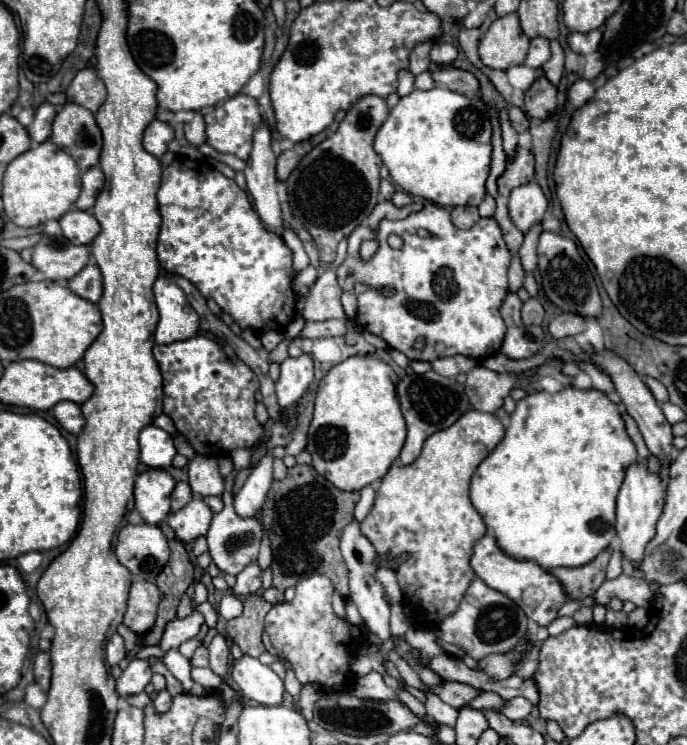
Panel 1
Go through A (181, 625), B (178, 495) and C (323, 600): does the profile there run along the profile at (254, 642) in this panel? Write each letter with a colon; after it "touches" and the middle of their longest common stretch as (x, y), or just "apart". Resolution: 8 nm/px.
A: apart
B: apart
C: touches (265, 616)

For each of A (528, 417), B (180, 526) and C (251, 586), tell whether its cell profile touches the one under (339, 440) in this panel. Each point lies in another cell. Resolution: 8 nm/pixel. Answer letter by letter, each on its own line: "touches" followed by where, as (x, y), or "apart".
A: apart
B: apart
C: apart

